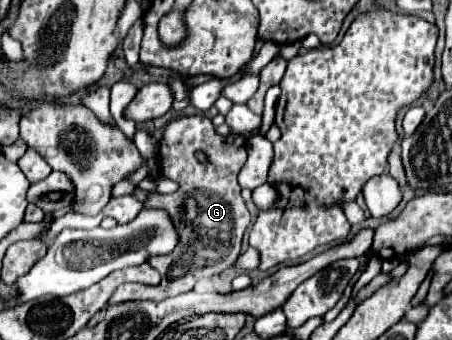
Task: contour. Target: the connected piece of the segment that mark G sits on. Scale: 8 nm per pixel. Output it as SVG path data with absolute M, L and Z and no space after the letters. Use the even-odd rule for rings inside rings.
M203 113L173 119L165 127L157 155L159 173L175 181L179 189L169 195L149 191L143 207L167 211L167 215L175 225L179 243L169 255L149 257L149 263L161 273L159 285L123 283L113 293L109 303L135 299L163 301L167 297L191 291L199 279L215 277L237 261L241 253L241 239L249 225L249 211L241 197L241 185L237 183L237 175L245 165L245 159L247 159L245 139L217 135L213 123ZM195 151L205 151L209 167L197 163L193 155Z

